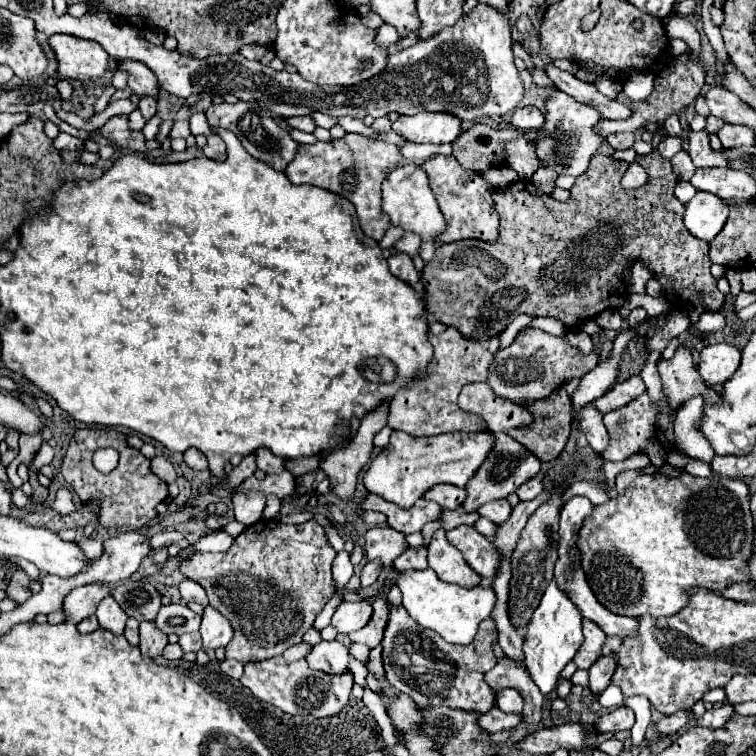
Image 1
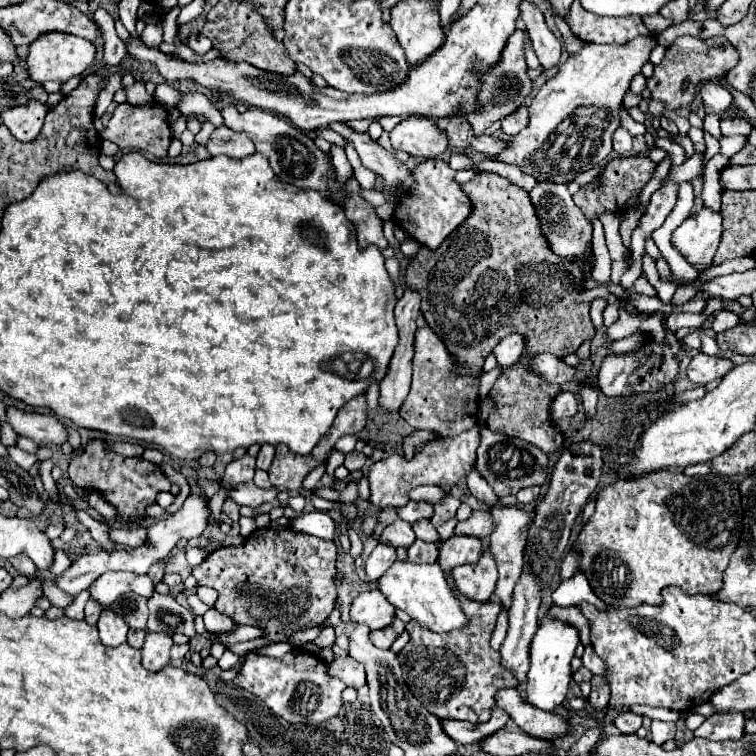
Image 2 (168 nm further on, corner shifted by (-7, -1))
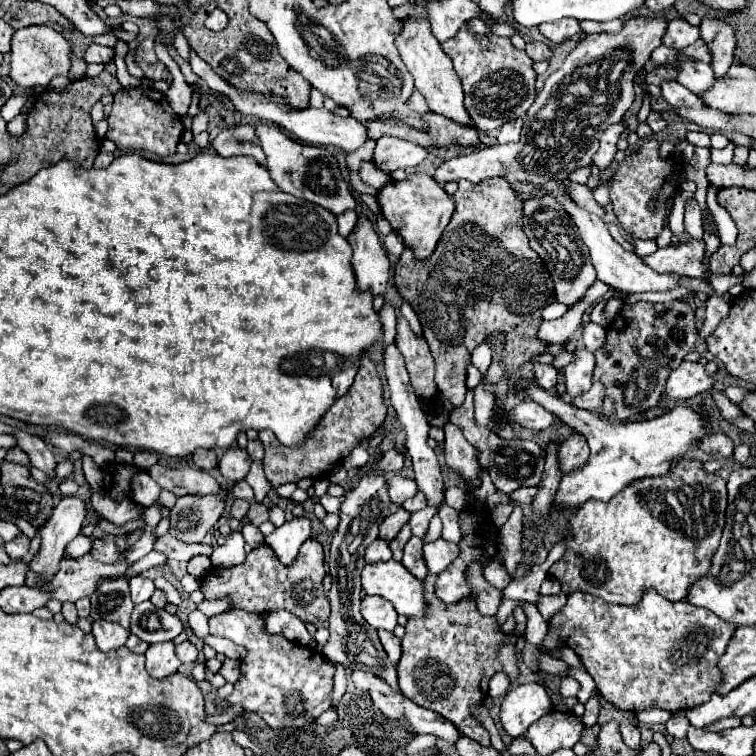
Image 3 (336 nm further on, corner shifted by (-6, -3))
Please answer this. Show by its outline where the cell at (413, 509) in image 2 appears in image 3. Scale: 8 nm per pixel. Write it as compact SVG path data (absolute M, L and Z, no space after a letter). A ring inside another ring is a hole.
M418 491L418 495L416 497L412 497L412 499L408 499L408 501L404 501L402 503L402 507L406 509L406 511L410 511L410 513L414 513L414 511L420 511L420 509L424 509L428 503L426 503L426 497L424 497L424 493L422 491Z

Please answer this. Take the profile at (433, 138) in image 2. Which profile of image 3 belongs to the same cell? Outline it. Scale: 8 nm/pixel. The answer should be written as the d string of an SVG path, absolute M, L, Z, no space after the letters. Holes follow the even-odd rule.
M380 137L376 139L372 161L380 171L394 173L396 169L410 169L420 165L426 155L428 153L424 147L410 141L402 141L396 137Z

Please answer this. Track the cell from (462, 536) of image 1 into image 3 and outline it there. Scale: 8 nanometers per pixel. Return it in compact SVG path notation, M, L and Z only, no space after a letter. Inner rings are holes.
M444 539L426 543L424 545L424 563L428 567L428 573L438 575L440 571L444 571L444 567L448 567L448 563L452 563L452 559L456 559L456 551L458 551L458 545L448 543Z

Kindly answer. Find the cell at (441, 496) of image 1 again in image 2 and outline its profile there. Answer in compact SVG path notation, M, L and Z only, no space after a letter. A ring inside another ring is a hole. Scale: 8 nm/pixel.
M423 485L423 487L417 487L413 489L413 493L409 495L413 501L427 501L431 505L435 503L441 503L449 493L443 489L443 487L429 487L429 485Z

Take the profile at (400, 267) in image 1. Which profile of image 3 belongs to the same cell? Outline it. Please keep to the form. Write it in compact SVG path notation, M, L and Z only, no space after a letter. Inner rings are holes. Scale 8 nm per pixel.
M358 445L346 459L344 459L344 469L346 471L350 471L350 469L354 469L354 467L362 467L362 465L366 465L366 461L368 461L368 449L366 449L366 445Z

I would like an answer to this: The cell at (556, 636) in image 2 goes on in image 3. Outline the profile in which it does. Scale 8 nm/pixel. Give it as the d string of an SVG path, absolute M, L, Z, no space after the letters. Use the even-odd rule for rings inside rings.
M540 683L518 685L500 705L500 725L510 737L522 737L528 727L552 711L552 701Z

